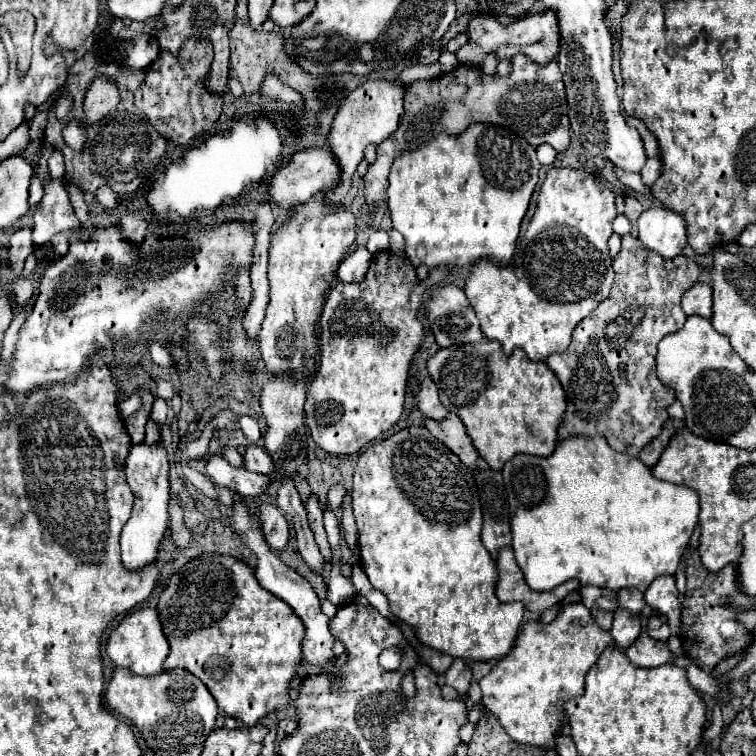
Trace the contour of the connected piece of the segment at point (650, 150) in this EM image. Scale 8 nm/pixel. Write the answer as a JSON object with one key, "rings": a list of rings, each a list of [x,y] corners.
{"rings":[[[649,128],[639,130],[639,134],[641,134],[641,138],[643,138],[643,144],[645,144],[645,152],[647,152],[647,156],[649,156],[649,158],[651,158],[651,156],[657,156],[657,154],[659,154],[659,142],[657,142],[657,138],[649,132]]]}

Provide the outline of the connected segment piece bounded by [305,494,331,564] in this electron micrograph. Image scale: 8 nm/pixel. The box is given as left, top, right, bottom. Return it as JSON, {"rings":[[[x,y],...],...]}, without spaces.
{"rings":[[[309,494],[307,496],[307,504],[305,504],[305,510],[307,510],[307,518],[309,518],[309,526],[315,534],[315,542],[325,558],[325,562],[329,564],[331,562],[331,548],[329,548],[329,542],[327,542],[327,536],[325,536],[325,528],[323,528],[323,508],[321,508],[321,502],[315,494]]]}

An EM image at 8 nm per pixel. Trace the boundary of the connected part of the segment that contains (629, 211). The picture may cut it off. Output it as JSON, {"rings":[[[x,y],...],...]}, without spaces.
{"rings":[[[625,196],[625,216],[633,226],[641,216],[641,212],[643,212],[643,204],[635,196]]]}

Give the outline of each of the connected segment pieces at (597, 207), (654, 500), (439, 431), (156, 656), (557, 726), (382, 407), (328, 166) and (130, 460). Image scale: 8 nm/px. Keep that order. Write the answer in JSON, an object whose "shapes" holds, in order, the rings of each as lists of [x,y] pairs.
{"shapes":[[[[551,168],[537,198],[537,210],[521,244],[517,246],[513,260],[505,264],[481,260],[473,266],[473,272],[467,278],[465,294],[477,312],[483,334],[489,340],[501,342],[507,356],[515,348],[521,348],[531,360],[547,362],[551,354],[565,352],[575,326],[609,296],[613,286],[613,268],[607,240],[613,234],[611,222],[615,216],[615,192],[609,186],[601,184],[601,180],[585,170]]],[[[573,436],[567,440],[561,440],[555,448],[555,452],[549,458],[541,458],[541,456],[525,456],[525,454],[517,454],[515,458],[511,458],[505,466],[503,466],[503,476],[505,476],[505,492],[509,492],[509,504],[513,510],[511,516],[511,534],[513,534],[513,552],[517,558],[519,568],[525,574],[525,580],[529,584],[529,588],[545,592],[545,590],[553,590],[555,586],[563,584],[565,580],[577,578],[579,582],[583,582],[585,586],[599,586],[599,588],[609,588],[609,590],[621,590],[621,588],[637,588],[641,592],[645,592],[649,588],[649,584],[663,574],[675,574],[679,560],[683,556],[683,550],[687,548],[691,534],[699,522],[699,494],[691,488],[679,486],[679,484],[671,484],[671,482],[663,482],[659,478],[653,476],[653,472],[639,460],[639,458],[631,458],[625,456],[621,452],[615,452],[605,438],[595,436],[595,438],[587,438],[587,436]]],[[[451,412],[451,414],[449,414],[445,420],[441,420],[441,422],[437,422],[437,420],[427,420],[427,422],[425,422],[425,428],[427,428],[433,436],[437,436],[437,440],[441,440],[451,452],[455,452],[455,454],[459,456],[459,460],[461,460],[467,468],[475,470],[479,456],[477,456],[477,450],[473,448],[469,436],[467,436],[467,432],[465,432],[465,426],[461,424],[461,418],[459,418],[457,414]]],[[[141,608],[137,612],[127,614],[121,620],[121,624],[109,634],[105,650],[117,666],[129,668],[131,672],[135,672],[139,676],[153,676],[153,674],[163,672],[163,662],[169,654],[169,642],[167,642],[165,634],[161,632],[161,622],[157,618],[157,610]]],[[[581,602],[569,604],[551,624],[529,622],[523,628],[509,656],[501,658],[495,668],[479,680],[483,692],[481,702],[499,718],[499,724],[513,742],[551,750],[555,748],[557,733],[568,724],[563,704],[583,694],[585,676],[607,646],[615,646],[609,632],[597,628]]],[[[381,250],[373,256],[363,282],[335,284],[329,288],[319,320],[319,370],[317,378],[307,388],[305,402],[305,416],[311,438],[325,452],[355,454],[371,440],[377,440],[399,420],[405,406],[409,370],[425,338],[425,330],[419,320],[419,308],[423,304],[423,296],[427,296],[429,286],[441,284],[447,272],[447,266],[439,266],[429,270],[429,276],[425,280],[419,280],[415,266],[409,264],[409,258],[403,252]]],[[[305,148],[299,150],[291,162],[275,172],[275,176],[269,180],[269,202],[277,204],[281,210],[293,210],[297,204],[307,202],[313,194],[323,192],[327,188],[333,188],[339,180],[339,168],[335,164],[335,158],[329,148]]],[[[131,446],[131,452],[125,462],[127,484],[133,492],[133,512],[121,532],[121,558],[125,570],[141,570],[155,562],[159,542],[169,524],[167,504],[169,504],[169,460],[163,448],[159,446]]]]}

